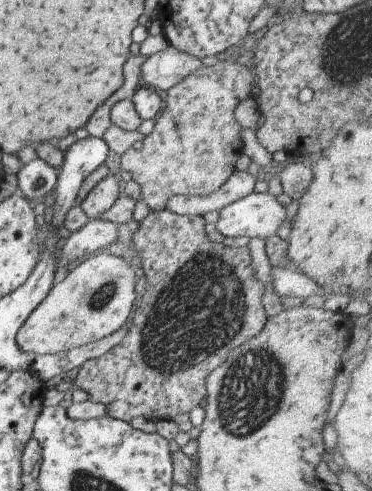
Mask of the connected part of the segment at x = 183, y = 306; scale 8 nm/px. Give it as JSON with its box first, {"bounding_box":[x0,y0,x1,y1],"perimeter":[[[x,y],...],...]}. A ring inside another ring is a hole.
{"bounding_box":[72,209,267,422],"perimeter":[[[166,209],[156,210],[155,213],[151,211],[143,220],[139,221],[138,230],[133,237],[131,238],[130,235],[130,237],[126,238],[132,241],[131,246],[137,252],[139,259],[137,270],[146,277],[144,293],[140,297],[138,311],[136,311],[132,323],[130,323],[130,327],[128,327],[128,331],[124,334],[120,343],[108,349],[106,353],[102,353],[98,357],[87,359],[84,363],[81,363],[72,383],[78,389],[82,389],[88,393],[88,400],[105,405],[107,415],[111,418],[124,420],[125,422],[129,422],[134,417],[144,417],[152,421],[160,419],[172,420],[176,415],[180,415],[181,413],[188,414],[190,409],[198,406],[200,399],[206,395],[205,379],[209,373],[226,359],[226,356],[232,349],[242,345],[245,341],[260,333],[262,326],[267,320],[262,309],[262,303],[260,302],[260,297],[262,297],[266,287],[256,279],[254,272],[252,272],[248,248],[246,246],[239,248],[228,247],[223,245],[222,242],[208,241],[204,235],[204,220],[200,216],[177,214]]]}

